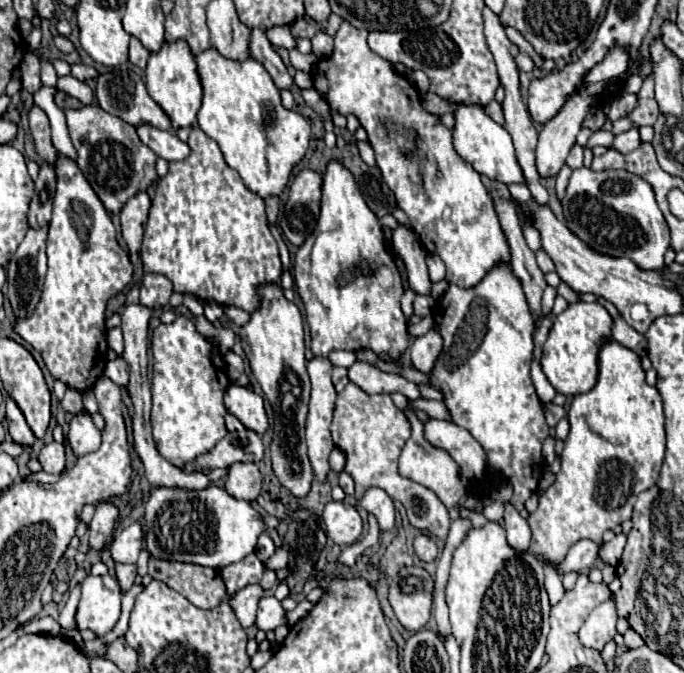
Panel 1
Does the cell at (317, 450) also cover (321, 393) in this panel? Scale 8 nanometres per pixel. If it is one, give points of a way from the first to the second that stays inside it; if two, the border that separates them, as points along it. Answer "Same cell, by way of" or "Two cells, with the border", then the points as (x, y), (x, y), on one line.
Same cell, by way of (314, 415)

